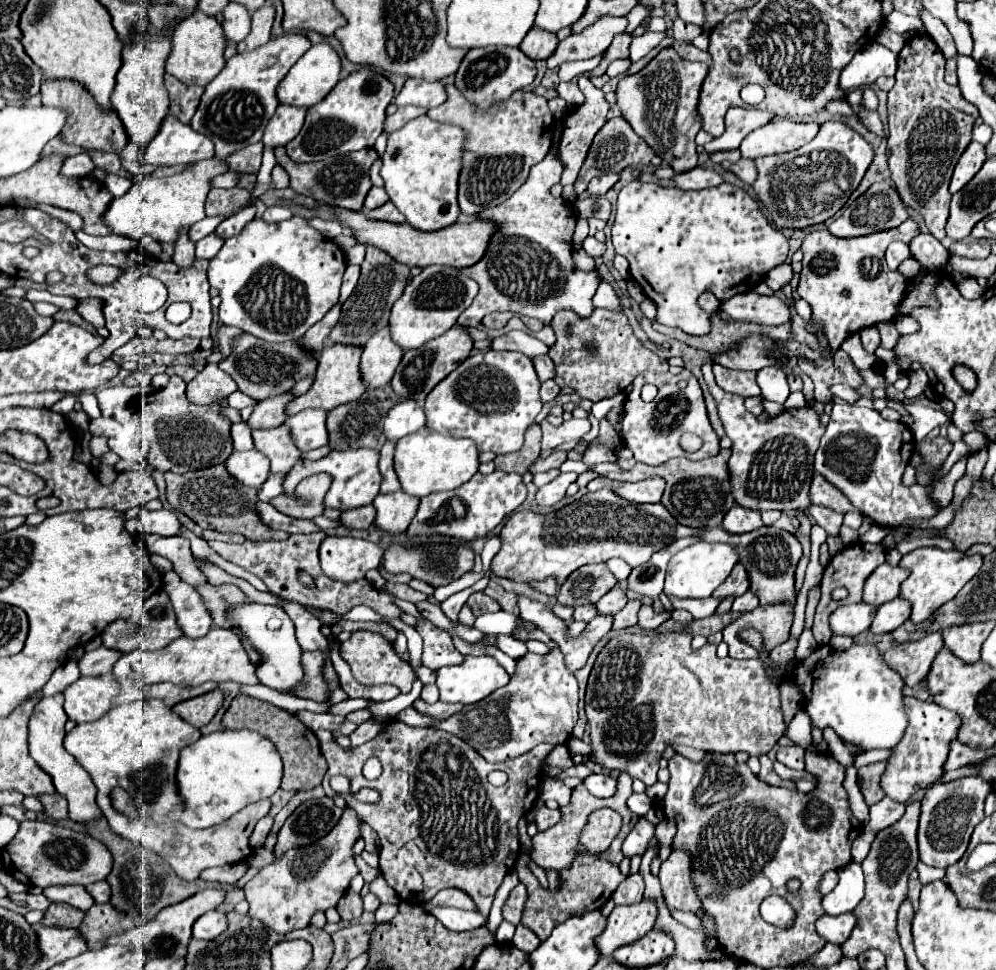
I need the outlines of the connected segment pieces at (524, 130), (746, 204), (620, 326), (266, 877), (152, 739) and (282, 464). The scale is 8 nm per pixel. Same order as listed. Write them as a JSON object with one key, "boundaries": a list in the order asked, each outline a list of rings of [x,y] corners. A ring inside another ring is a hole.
{"boundaries":[[[[452,76],[444,78],[446,102],[428,110],[432,120],[460,126],[466,134],[464,138],[464,158],[458,178],[458,204],[468,216],[474,216],[486,208],[498,206],[508,200],[528,178],[530,166],[540,162],[552,146],[554,116],[548,110],[546,98],[518,90],[506,102],[492,106],[486,114],[480,114],[466,98],[456,90]]],[[[632,180],[628,186],[624,186],[618,194],[618,206],[616,206],[616,216],[614,216],[614,224],[612,224],[612,242],[614,242],[614,248],[616,248],[616,254],[622,254],[626,256],[626,260],[630,262],[630,274],[632,278],[640,284],[640,288],[644,290],[644,294],[658,306],[658,314],[656,314],[656,320],[664,326],[676,326],[688,334],[694,334],[694,336],[703,336],[710,332],[710,324],[708,324],[708,318],[710,314],[702,312],[696,304],[698,296],[700,296],[700,290],[710,290],[716,294],[716,298],[720,302],[732,298],[734,294],[740,294],[740,292],[748,292],[754,284],[758,284],[768,270],[772,270],[774,266],[782,264],[786,260],[786,254],[788,254],[788,242],[786,238],[782,236],[782,232],[778,228],[772,228],[768,224],[768,220],[762,216],[758,204],[738,186],[732,186],[732,184],[720,184],[720,186],[714,186],[714,188],[706,188],[706,190],[696,190],[696,192],[686,192],[686,190],[680,190],[680,188],[662,188],[658,184],[644,184],[640,180]]],[[[596,308],[592,316],[582,318],[572,310],[560,310],[552,320],[552,328],[556,332],[556,344],[548,354],[556,366],[554,382],[560,388],[574,388],[580,398],[598,402],[606,396],[622,392],[642,372],[668,372],[668,362],[648,350],[634,336],[624,312]],[[566,328],[570,328],[570,338],[564,336]]],[[[346,808],[342,820],[330,834],[310,846],[288,850],[282,858],[262,868],[244,886],[244,894],[250,904],[248,914],[284,936],[292,930],[308,926],[310,918],[316,912],[326,912],[328,908],[334,908],[338,900],[346,894],[350,880],[358,874],[352,852],[354,840],[360,838],[358,824],[360,818],[356,818],[356,812],[352,808]]],[[[136,700],[110,708],[110,712],[96,722],[76,724],[74,730],[64,738],[64,748],[92,776],[92,782],[98,788],[98,806],[106,816],[110,830],[130,840],[132,844],[156,852],[184,880],[196,880],[204,868],[234,864],[250,856],[252,850],[248,846],[248,836],[254,830],[254,824],[270,810],[270,800],[260,800],[248,804],[226,822],[202,830],[188,828],[162,814],[162,810],[180,802],[180,798],[176,798],[174,782],[178,752],[184,746],[196,742],[200,736],[202,734],[198,728],[184,722],[160,700]],[[114,786],[134,790],[140,818],[126,818],[112,808],[110,790]]],[[[278,426],[272,430],[256,430],[252,432],[252,438],[254,438],[254,448],[270,460],[272,474],[288,474],[302,454],[294,446],[284,426]]]]}

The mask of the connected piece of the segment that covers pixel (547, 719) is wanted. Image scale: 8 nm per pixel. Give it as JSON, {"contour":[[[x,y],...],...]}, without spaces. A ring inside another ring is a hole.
{"contour":[[[558,648],[548,654],[526,654],[516,660],[516,672],[510,682],[492,692],[484,702],[464,706],[460,712],[436,724],[468,742],[488,762],[504,762],[516,758],[538,744],[564,744],[578,720],[578,682],[574,674],[564,666],[564,658]]]}

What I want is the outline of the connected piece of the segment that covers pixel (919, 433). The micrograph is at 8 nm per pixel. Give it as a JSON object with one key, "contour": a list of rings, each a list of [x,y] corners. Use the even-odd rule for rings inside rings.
{"contour":[[[904,404],[904,407],[914,419],[910,428],[916,442],[923,440],[934,428],[951,421],[950,416],[941,410],[916,404]]]}

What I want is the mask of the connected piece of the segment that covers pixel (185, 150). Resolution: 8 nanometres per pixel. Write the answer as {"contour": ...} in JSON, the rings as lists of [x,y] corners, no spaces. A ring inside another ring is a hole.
{"contour":[[[172,112],[166,114],[158,134],[148,142],[146,156],[138,156],[138,162],[160,164],[160,166],[176,166],[176,164],[192,164],[214,156],[212,142],[192,130],[192,126],[182,124]]]}

